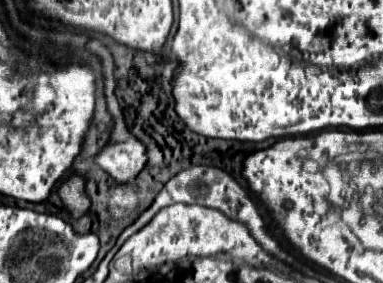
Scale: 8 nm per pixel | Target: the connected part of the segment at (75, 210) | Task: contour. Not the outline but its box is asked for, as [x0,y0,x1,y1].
[57,174,91,220]

